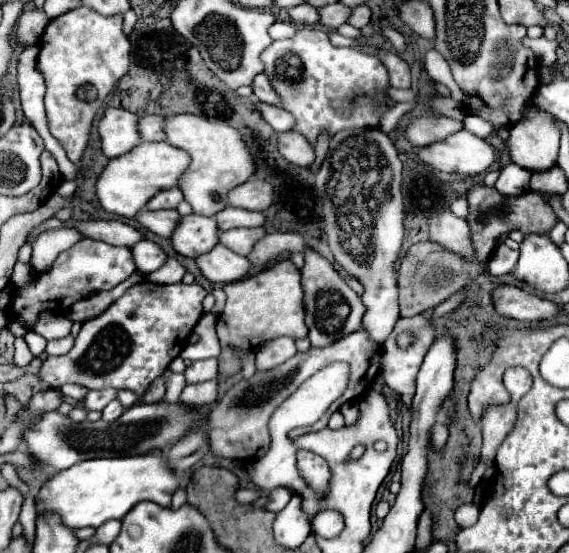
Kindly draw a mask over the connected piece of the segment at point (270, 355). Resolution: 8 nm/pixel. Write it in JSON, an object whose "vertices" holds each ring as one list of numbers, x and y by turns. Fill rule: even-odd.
{"vertices":[[280,337,280,339,268,341,268,343,260,345,258,351,256,351,256,369,264,371,264,369,270,369,270,367,278,367,282,361,286,361,294,355,296,355,294,339]]}

